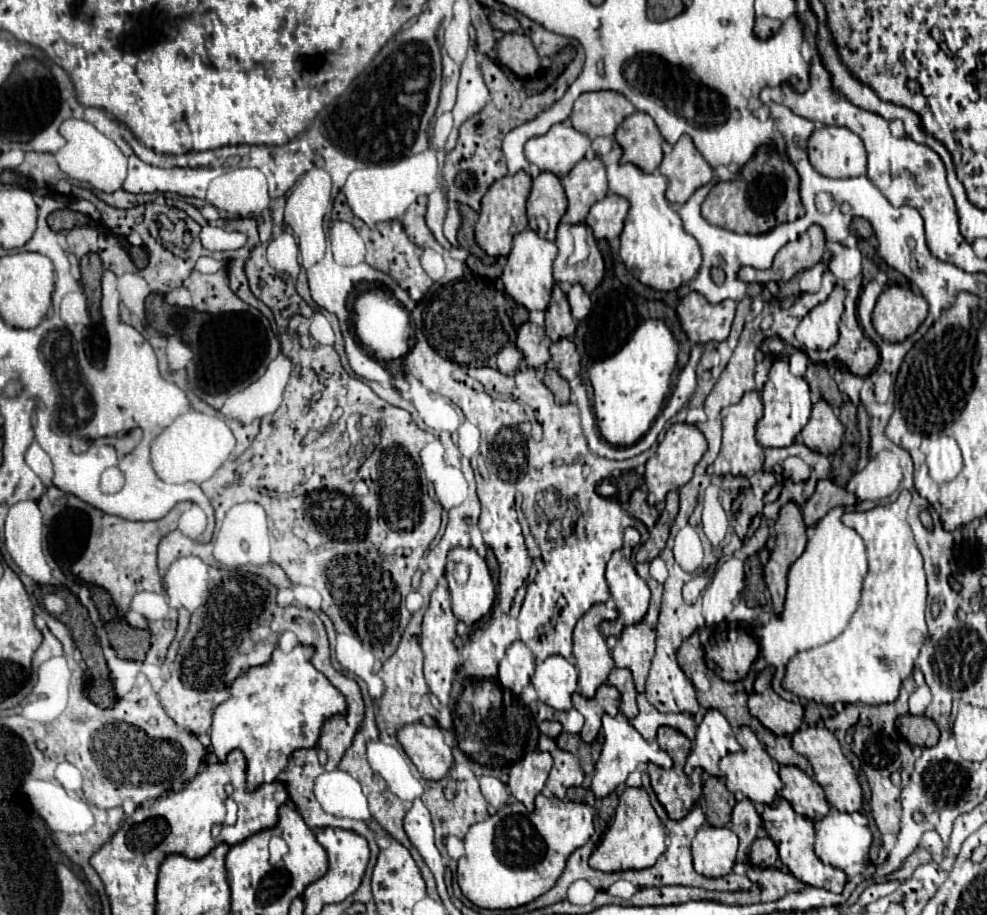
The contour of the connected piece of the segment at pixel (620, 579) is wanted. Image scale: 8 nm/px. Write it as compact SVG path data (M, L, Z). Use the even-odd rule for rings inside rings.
M627 528L623 548L615 550L615 554L611 556L611 560L607 562L607 572L605 572L605 576L607 576L607 586L609 586L609 592L611 592L611 596L613 596L615 604L617 604L619 618L617 618L615 622L603 622L603 624L599 626L599 630L601 630L603 636L615 636L615 638L619 638L619 634L623 632L623 628L633 626L633 624L639 624L639 622L645 618L647 610L649 610L649 600L651 600L649 586L647 586L647 582L635 572L633 564L629 562L629 560L631 560L631 550L633 550L633 546L639 544L639 534L629 534L629 530L635 532L635 528Z

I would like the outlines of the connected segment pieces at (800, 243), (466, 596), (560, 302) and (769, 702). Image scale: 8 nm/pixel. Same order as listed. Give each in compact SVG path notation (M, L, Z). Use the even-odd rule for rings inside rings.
M811 226L797 242L789 242L779 250L775 262L769 270L755 270L755 268L741 268L739 278L743 282L789 282L795 274L813 268L821 262L825 252L825 234L821 226Z
M453 548L453 550L449 552L449 556L447 556L447 570L445 570L445 574L447 574L447 580L449 580L453 614L455 614L457 620L461 620L461 622L465 622L467 626L471 626L471 624L475 624L477 620L481 620L485 614L491 612L493 602L495 602L495 598L497 598L497 590L495 590L495 582L493 582L493 578L491 578L491 572L489 572L489 568L487 568L485 558L479 556L477 550L473 550L473 548ZM459 562L463 562L463 564L469 566L469 580L467 580L465 584L457 584L457 580L453 578L453 570L455 570L455 566L457 566Z
M555 286L551 294L551 306L545 310L545 330L551 342L557 342L561 338L569 338L575 334L577 322L571 316L571 308L567 302L565 292Z
M768 666L758 674L753 694L749 696L749 712L777 736L795 734L803 722L803 708L773 692L771 678L774 672L774 667Z

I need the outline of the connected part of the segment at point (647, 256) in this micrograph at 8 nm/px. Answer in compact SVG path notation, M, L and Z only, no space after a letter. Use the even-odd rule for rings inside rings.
M615 146L607 156L601 160L607 166L607 178L609 178L609 190L625 196L631 204L625 228L621 232L621 258L627 266L627 270L645 286L651 286L661 292L679 290L681 286L687 286L699 274L701 266L701 250L697 240L683 230L681 218L677 210L667 202L667 178L663 174L653 172L645 174L633 164L619 164L621 150Z

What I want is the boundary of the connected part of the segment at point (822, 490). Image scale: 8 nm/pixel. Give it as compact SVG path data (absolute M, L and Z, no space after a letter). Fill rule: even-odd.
M821 480L817 484L815 494L801 506L805 524L811 528L819 522L819 518L823 518L831 508L837 506L852 506L857 503L857 498L853 494L849 494L845 488L835 486L831 480Z

